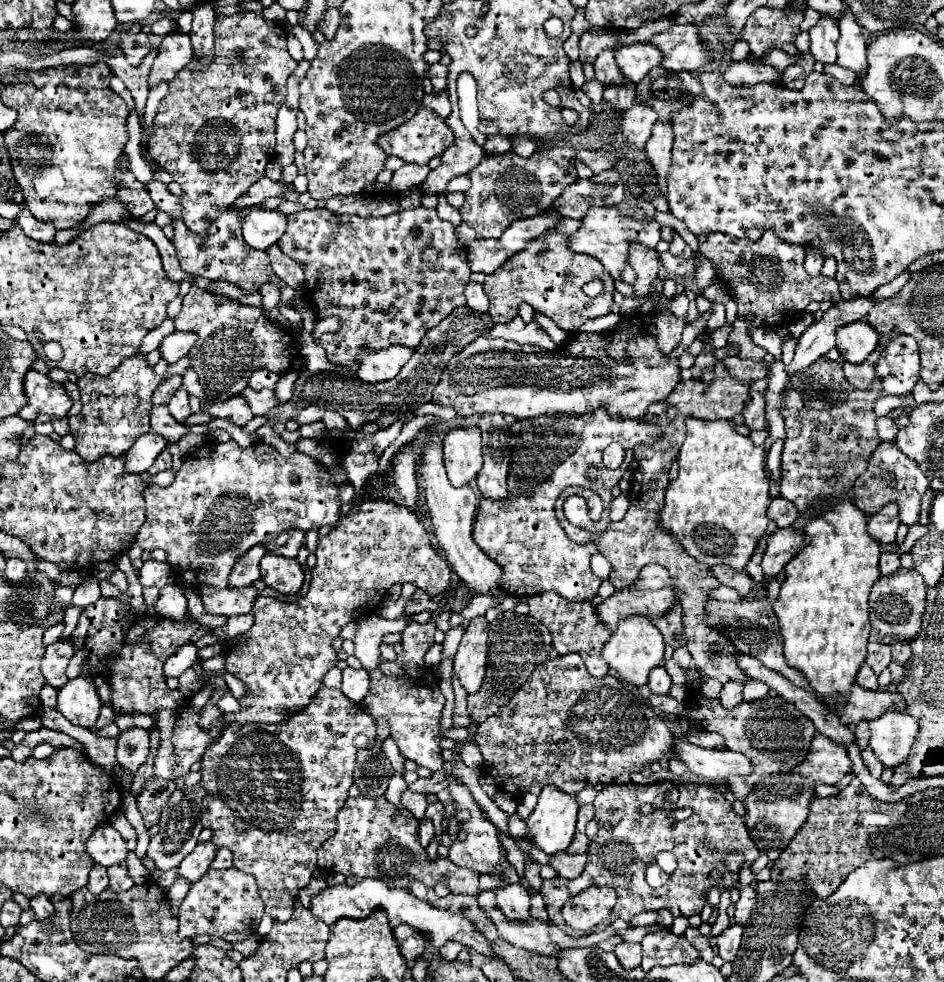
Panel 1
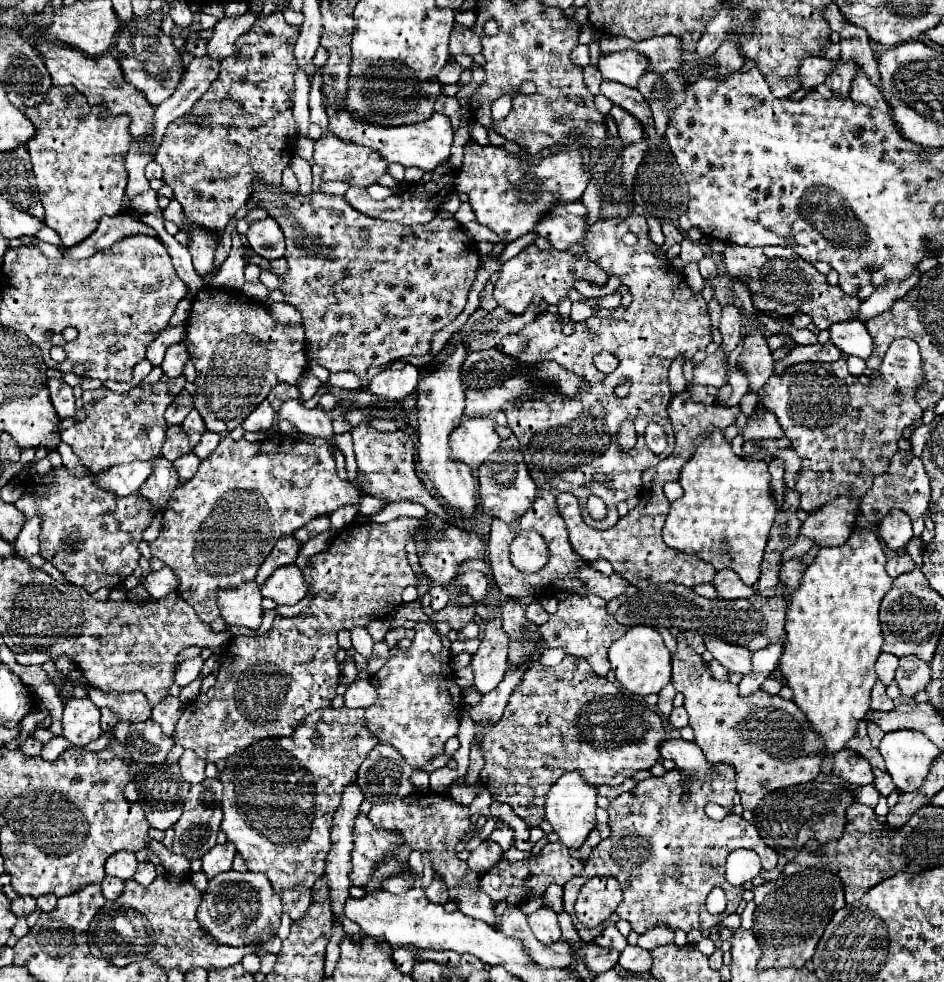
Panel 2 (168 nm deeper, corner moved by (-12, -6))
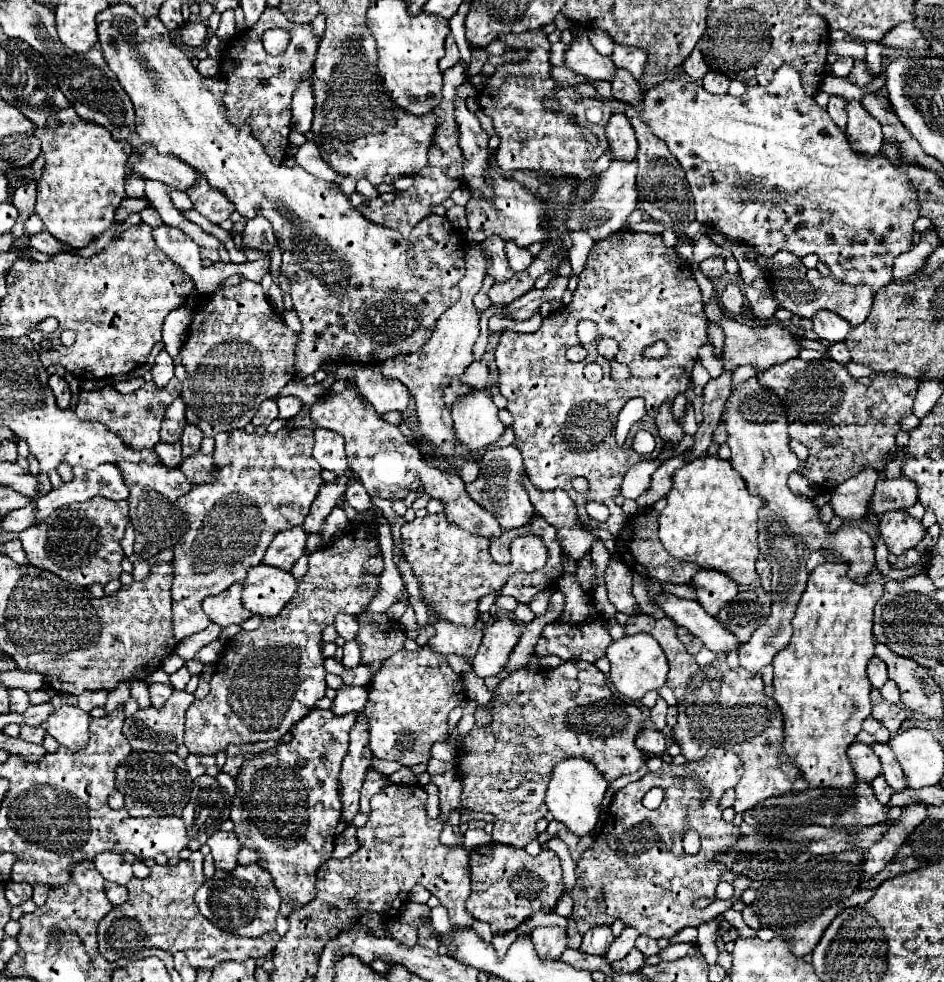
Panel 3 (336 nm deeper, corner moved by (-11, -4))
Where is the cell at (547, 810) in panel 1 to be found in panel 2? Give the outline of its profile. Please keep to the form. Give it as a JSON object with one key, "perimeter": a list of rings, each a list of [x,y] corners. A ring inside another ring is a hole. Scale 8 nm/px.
{"perimeter":[[[565,772],[545,794],[545,818],[555,828],[555,834],[567,848],[577,848],[585,842],[589,832],[597,826],[597,786],[591,786],[577,772]]]}

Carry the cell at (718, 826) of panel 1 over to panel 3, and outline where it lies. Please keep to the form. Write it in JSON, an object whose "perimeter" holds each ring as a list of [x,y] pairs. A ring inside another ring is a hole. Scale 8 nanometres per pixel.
{"perimeter":[[[712,748],[708,752],[708,758],[704,758],[704,764],[702,762],[686,762],[682,766],[664,764],[660,772],[648,772],[638,782],[632,782],[620,788],[612,798],[612,804],[608,808],[608,818],[600,836],[596,838],[594,846],[586,850],[576,862],[576,886],[570,890],[570,896],[574,900],[572,918],[580,922],[580,926],[584,928],[594,928],[598,926],[596,916],[600,914],[600,924],[610,926],[614,920],[622,920],[626,926],[636,928],[640,934],[646,934],[658,940],[658,938],[672,938],[686,926],[700,926],[702,922],[710,922],[716,916],[724,914],[728,908],[732,908],[734,900],[740,900],[742,892],[750,888],[752,882],[748,880],[748,876],[736,876],[734,872],[720,872],[720,866],[726,869],[725,864],[722,863],[723,855],[720,854],[724,852],[724,848],[730,848],[732,844],[736,844],[736,840],[740,840],[742,836],[738,826],[722,818],[720,798],[728,788],[734,788],[738,784],[740,776],[742,776],[740,758],[734,752],[728,752],[724,748]],[[692,772],[698,774],[700,778],[698,782],[692,778]],[[702,782],[704,782],[704,788],[708,790],[708,798],[702,798],[702,788],[700,788]],[[652,786],[664,788],[664,800],[660,808],[656,810],[648,810],[642,806],[642,798]],[[690,828],[694,828],[702,840],[702,850],[694,856],[686,854],[682,848],[682,838],[686,830]],[[709,860],[714,860],[715,864],[708,864]],[[720,880],[728,880],[734,884],[736,898],[728,898],[728,900],[716,898],[716,886]],[[600,888],[606,892],[604,904],[594,902]],[[700,898],[708,898],[710,904],[706,908],[696,908],[694,904]]]}

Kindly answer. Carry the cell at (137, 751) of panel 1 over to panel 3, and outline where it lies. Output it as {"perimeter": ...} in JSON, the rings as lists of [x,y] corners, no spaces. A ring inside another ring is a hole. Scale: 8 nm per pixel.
{"perimeter":[[[174,690],[170,700],[162,710],[146,708],[138,710],[134,716],[124,720],[124,736],[130,740],[134,750],[158,750],[158,752],[176,752],[178,744],[182,744],[184,738],[184,712],[194,702],[194,694],[186,690]]]}

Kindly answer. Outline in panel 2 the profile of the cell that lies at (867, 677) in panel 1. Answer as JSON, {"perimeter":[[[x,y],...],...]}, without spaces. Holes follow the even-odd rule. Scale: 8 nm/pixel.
{"perimeter":[[[877,680],[873,690],[871,690],[871,710],[877,710],[877,712],[889,712],[895,708],[895,702],[887,698],[885,694],[885,686]]]}

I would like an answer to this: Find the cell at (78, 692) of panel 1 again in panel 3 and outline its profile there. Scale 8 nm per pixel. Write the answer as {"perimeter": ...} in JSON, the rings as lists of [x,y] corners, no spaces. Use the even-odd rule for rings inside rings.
{"perimeter":[[[64,706],[50,714],[44,728],[62,746],[78,752],[88,744],[90,738],[90,714],[78,706]]]}

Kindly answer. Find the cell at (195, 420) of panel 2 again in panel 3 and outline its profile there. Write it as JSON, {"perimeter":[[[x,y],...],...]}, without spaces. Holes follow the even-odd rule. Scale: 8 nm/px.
{"perimeter":[[[186,424],[184,432],[182,432],[182,438],[180,438],[180,444],[182,444],[182,456],[188,458],[188,456],[196,454],[198,448],[200,448],[202,438],[204,438],[204,434],[200,432],[200,428],[196,428],[196,426],[192,426],[192,424]]]}

